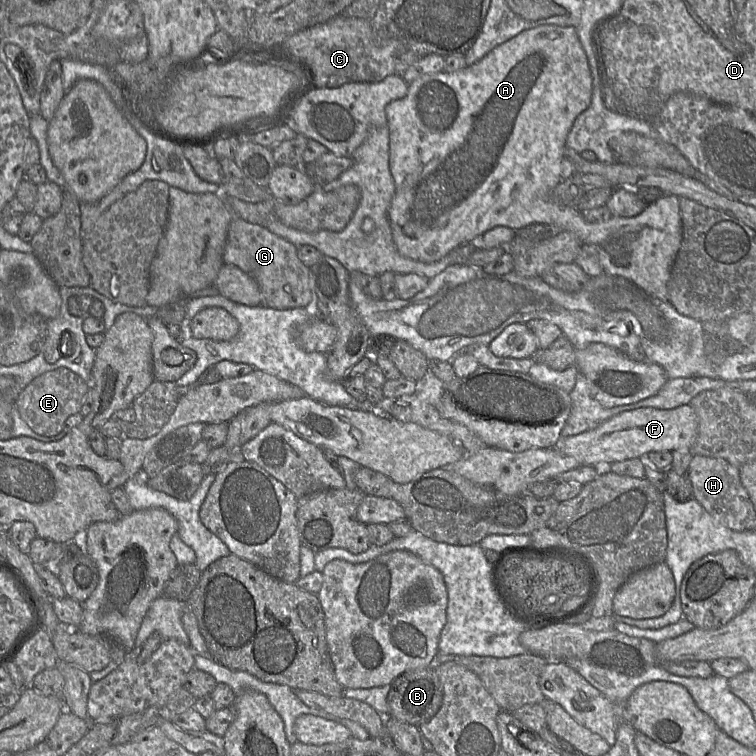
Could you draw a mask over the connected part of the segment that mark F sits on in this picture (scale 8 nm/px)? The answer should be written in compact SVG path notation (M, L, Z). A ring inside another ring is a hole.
M690 405L674 409L644 407L621 412L592 430L560 437L554 448L564 455L575 458L580 465L594 466L639 458L650 452L691 450L697 434L698 419Z

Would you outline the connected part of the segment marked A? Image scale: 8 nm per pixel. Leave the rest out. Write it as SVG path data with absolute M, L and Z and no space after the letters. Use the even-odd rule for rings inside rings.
M541 25L522 31L512 39L496 46L478 62L455 72L424 74L409 84L404 98L387 104L385 113L390 136L389 168L395 182L395 193L388 210L388 218L394 243L405 257L421 262L434 262L447 256L452 250L468 242L476 241L483 233L496 226L506 226L518 230L534 223L548 223L559 226L563 231L574 233L583 245L595 248L603 273L628 279L649 295L664 302L668 301L668 281L673 264L682 242L682 220L679 197L664 194L634 217L611 216L609 220L590 223L584 220L576 208L562 206L551 200L551 190L561 181L561 161L566 139L576 118L591 104L592 76L585 51L573 27Z

